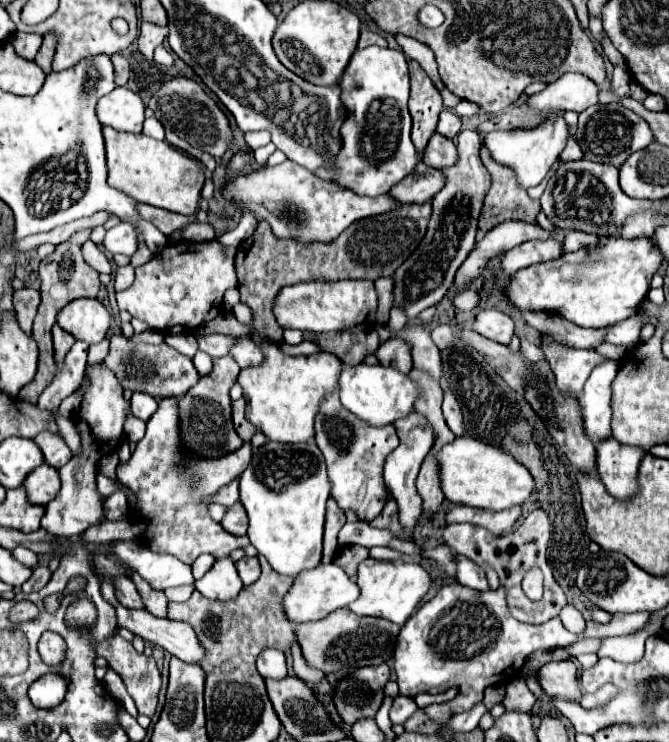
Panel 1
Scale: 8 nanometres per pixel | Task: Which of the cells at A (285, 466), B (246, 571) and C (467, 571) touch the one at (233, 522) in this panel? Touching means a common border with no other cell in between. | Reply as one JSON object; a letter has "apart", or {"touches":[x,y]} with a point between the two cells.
{"A":{"touches":[247,515]},"B":"apart","C":"apart"}

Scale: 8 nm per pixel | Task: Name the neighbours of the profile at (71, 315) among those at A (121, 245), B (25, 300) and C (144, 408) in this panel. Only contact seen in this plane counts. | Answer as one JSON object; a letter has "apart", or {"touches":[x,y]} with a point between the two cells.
{"A":"apart","B":"apart","C":"apart"}

